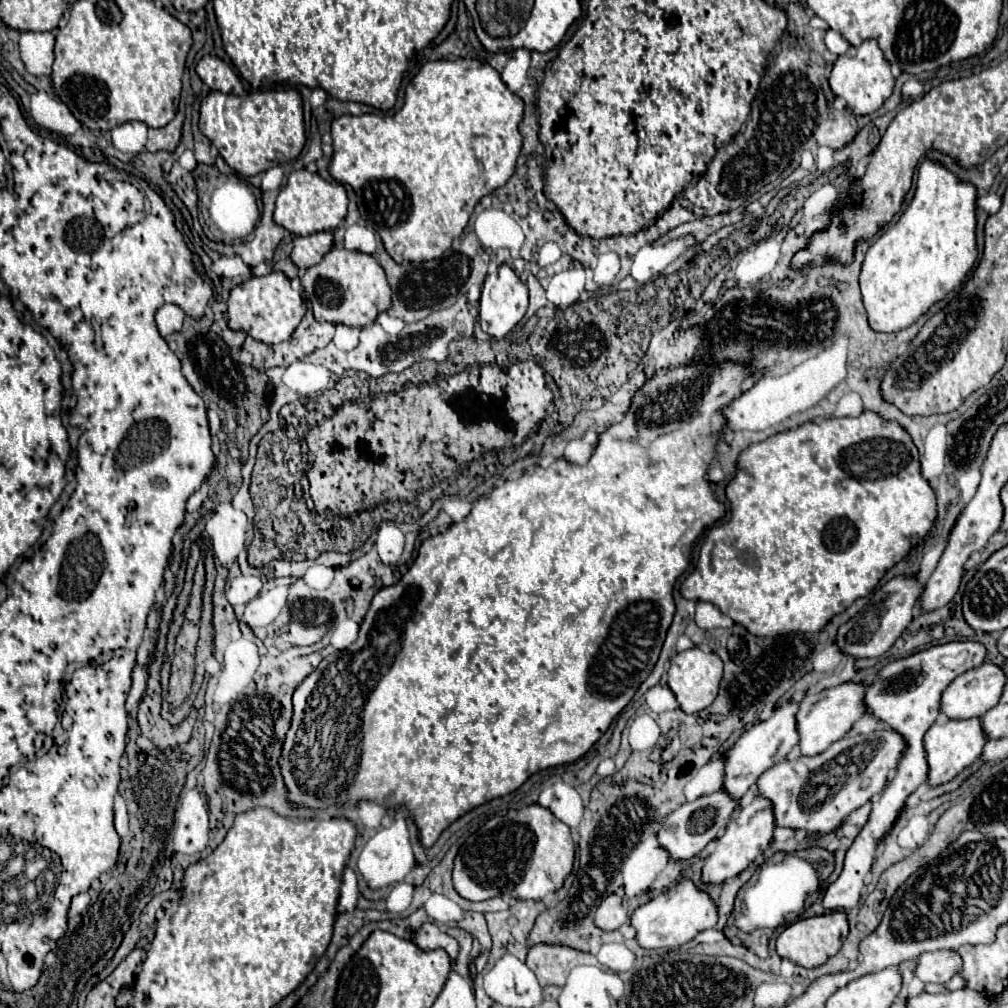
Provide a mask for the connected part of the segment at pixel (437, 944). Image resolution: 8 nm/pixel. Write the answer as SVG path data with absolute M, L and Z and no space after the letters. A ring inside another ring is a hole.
M427 922L423 924L423 928L419 928L419 932L415 934L413 942L417 942L417 946L421 950L435 950L435 948L443 948L453 960L457 958L459 952L459 944L455 942L455 938L451 938L449 934L441 932L435 924Z

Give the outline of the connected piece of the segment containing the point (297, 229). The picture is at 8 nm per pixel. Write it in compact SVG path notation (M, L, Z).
M293 170L287 178L287 184L281 188L275 203L275 222L289 230L295 236L307 236L321 230L337 228L347 214L347 190L343 184L331 184L323 180L319 174L311 174L309 170Z

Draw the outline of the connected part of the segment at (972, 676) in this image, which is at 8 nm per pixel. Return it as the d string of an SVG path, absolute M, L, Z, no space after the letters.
M989 660L961 676L957 676L941 696L941 714L951 720L981 718L991 710L1003 692L1007 678L999 666Z

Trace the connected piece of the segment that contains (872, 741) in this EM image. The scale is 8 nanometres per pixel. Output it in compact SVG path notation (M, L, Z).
M889 728L867 736L845 736L817 756L801 756L793 762L783 760L775 764L759 776L755 786L759 798L771 800L775 826L823 836L837 830L853 810L883 790L885 778L897 766L903 748L903 738Z

